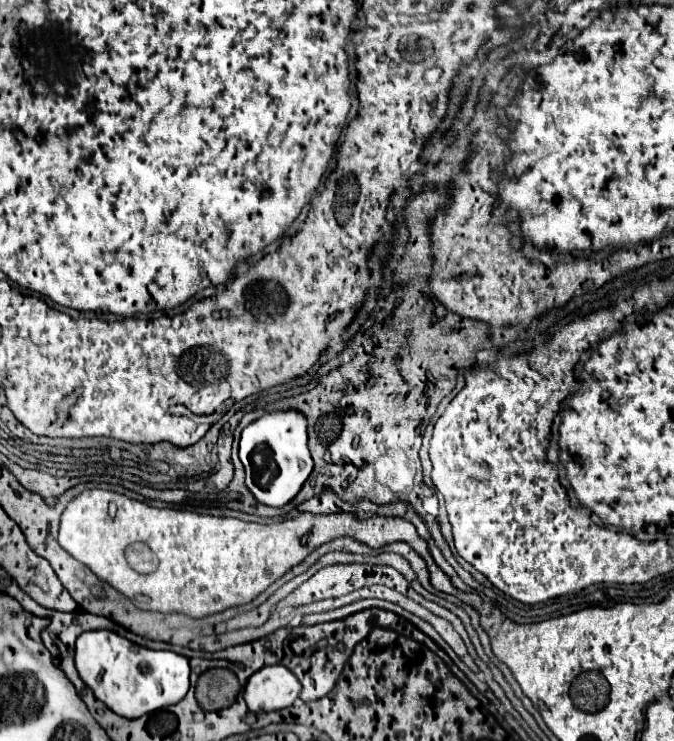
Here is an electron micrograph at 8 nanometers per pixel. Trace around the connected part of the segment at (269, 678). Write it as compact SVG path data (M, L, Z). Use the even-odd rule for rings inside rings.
M283 665L263 667L245 685L245 701L251 711L279 711L295 703L301 693L299 679Z

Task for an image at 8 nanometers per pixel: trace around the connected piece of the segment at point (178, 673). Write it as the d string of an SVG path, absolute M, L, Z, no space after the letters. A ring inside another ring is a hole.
M85 631L77 639L75 665L87 687L113 713L135 719L179 703L189 691L189 659L173 651L139 647L113 631Z

